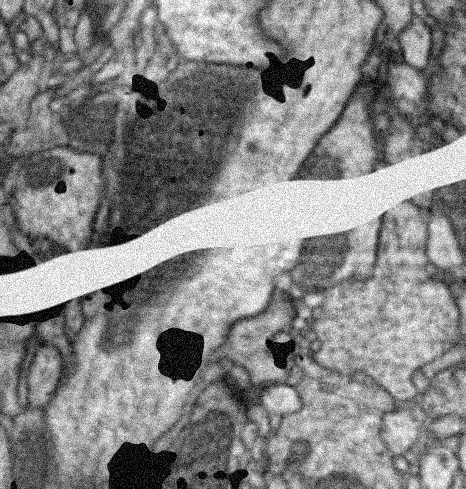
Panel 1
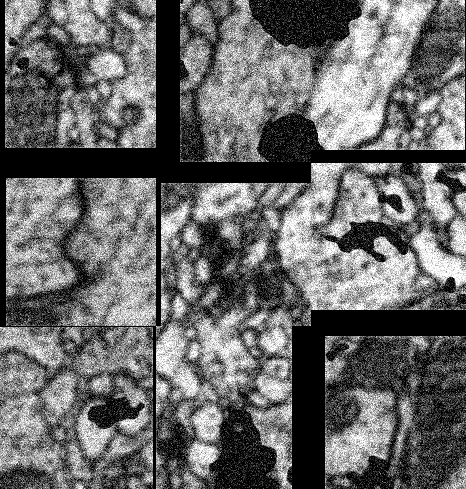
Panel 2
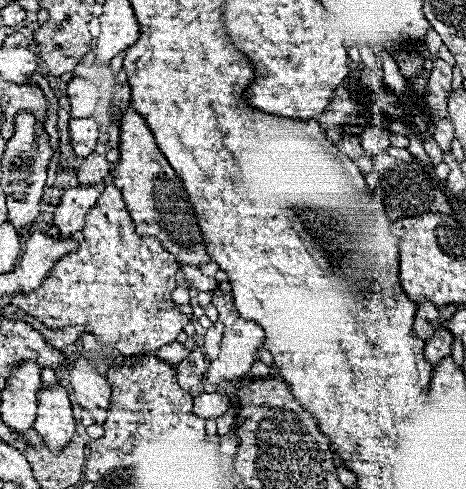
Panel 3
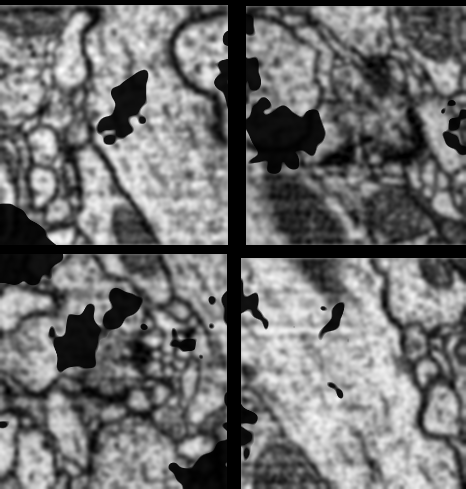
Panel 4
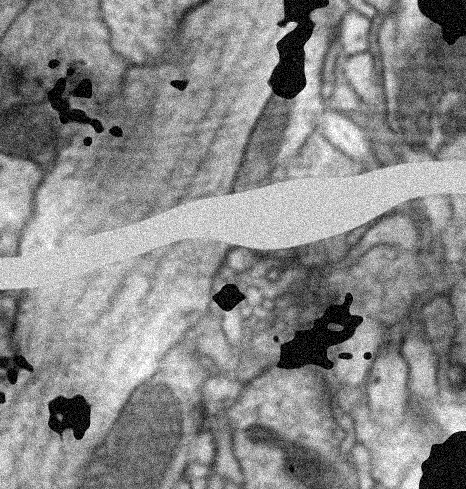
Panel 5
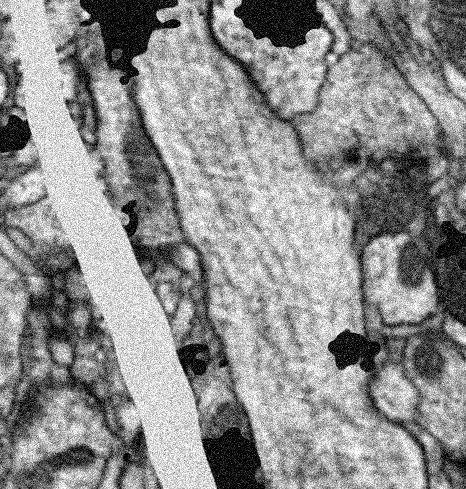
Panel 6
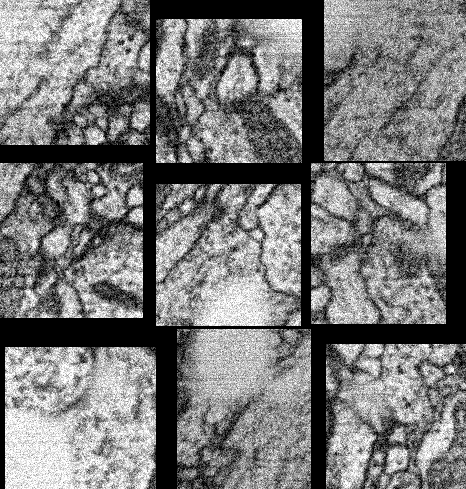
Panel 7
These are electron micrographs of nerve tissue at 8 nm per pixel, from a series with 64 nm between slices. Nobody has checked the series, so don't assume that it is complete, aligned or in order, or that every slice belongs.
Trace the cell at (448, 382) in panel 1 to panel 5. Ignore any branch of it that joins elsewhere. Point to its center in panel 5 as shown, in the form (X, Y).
(437, 315)

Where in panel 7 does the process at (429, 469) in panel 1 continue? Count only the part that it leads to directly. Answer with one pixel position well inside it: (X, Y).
(238, 81)

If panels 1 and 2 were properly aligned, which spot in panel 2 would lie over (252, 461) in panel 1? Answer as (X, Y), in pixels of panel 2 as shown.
(84, 131)

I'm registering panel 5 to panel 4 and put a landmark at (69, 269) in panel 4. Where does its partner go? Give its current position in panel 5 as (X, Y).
(332, 156)

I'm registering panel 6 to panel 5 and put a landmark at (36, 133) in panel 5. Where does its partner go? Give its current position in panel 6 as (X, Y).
(381, 205)

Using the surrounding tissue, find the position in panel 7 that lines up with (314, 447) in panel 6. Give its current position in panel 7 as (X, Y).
(394, 106)

